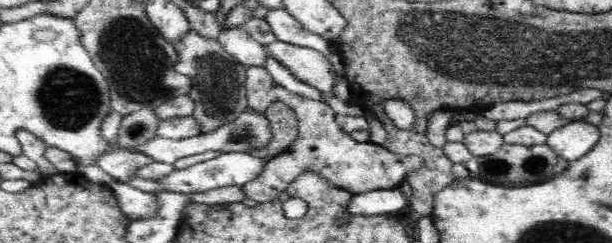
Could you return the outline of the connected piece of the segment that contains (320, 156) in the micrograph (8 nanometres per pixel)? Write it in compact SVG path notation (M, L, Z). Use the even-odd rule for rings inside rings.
M246 66L246 97L248 108L257 113L265 113L268 104L273 101L283 101L295 111L298 119L298 134L292 146L271 159L265 169L251 182L242 186L246 198L258 203L273 202L281 196L281 192L288 192L295 178L305 172L317 172L331 186L362 193L370 190L401 187L409 171L420 169L424 160L414 154L396 154L387 150L383 145L371 141L358 142L341 129L336 122L336 114L325 101L293 94L283 85L277 84L271 73L263 66Z

